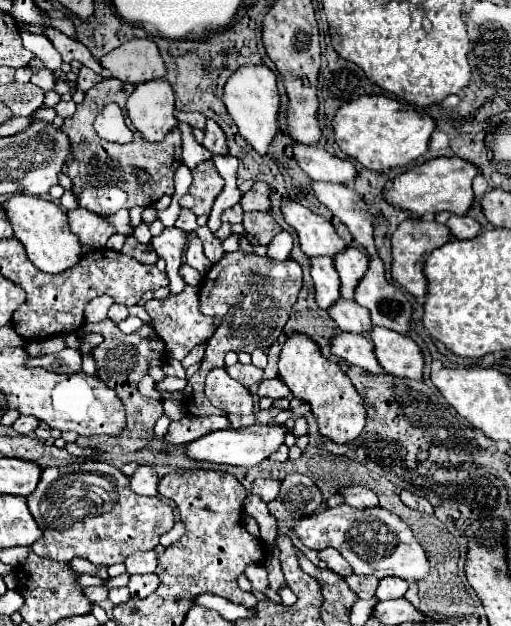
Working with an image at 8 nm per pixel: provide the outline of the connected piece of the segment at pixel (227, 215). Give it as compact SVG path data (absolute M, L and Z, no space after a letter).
M237 203L237 205L229 207L229 209L225 209L225 211L221 213L221 219L223 219L223 223L225 223L225 221L227 221L227 223L241 223L241 221L243 221L243 209L241 209L241 205Z

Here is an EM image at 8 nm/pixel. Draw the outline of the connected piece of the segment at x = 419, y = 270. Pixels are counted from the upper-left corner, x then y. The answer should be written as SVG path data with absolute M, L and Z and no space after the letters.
M405 219L391 237L391 247L393 247L391 277L393 277L393 281L397 281L403 289L407 289L415 297L427 295L427 277L423 273L423 265L425 265L431 251L435 251L437 247L441 247L449 241L451 241L451 231L445 225L435 223L435 221Z

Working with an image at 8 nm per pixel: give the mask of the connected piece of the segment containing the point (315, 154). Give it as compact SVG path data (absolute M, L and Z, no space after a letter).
M301 143L293 145L297 161L301 169L313 179L313 181L325 181L325 183L339 183L353 187L357 179L357 169L351 161L339 159L331 153L327 153L321 143L313 147L305 147Z

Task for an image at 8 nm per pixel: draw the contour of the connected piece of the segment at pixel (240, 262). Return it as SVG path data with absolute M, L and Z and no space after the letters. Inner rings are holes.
M233 251L233 253L225 253L221 257L219 263L215 263L205 275L203 281L199 283L199 297L201 297L201 305L199 311L203 315L215 315L221 317L221 325L217 327L217 333L207 341L207 349L205 349L205 357L203 357L203 365L197 371L197 375L193 375L187 381L185 387L185 407L191 415L221 415L219 409L215 409L213 405L209 405L207 397L203 395L203 383L205 383L205 375L213 369L213 367L221 367L223 365L223 357L227 351L255 351L255 349L267 349L271 347L281 329L287 323L287 317L291 313L293 303L297 301L297 293L301 289L301 273L299 273L299 265L297 261L289 259L289 275L279 275L279 261L269 261L269 257L259 257L259 255L249 255L243 251ZM273 267L273 277L269 279L271 283L261 283L255 287L247 285L247 275L249 273L259 273L259 275L267 275Z

